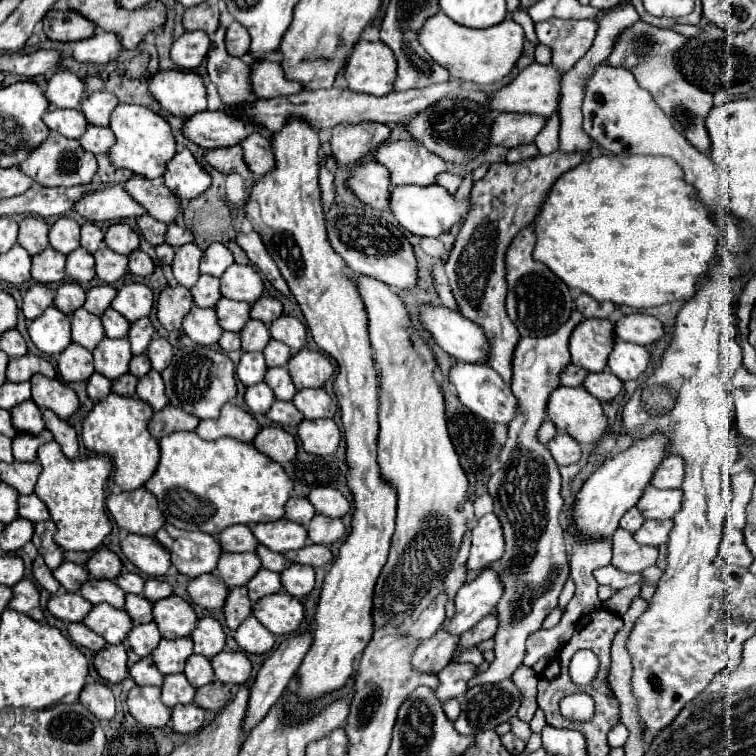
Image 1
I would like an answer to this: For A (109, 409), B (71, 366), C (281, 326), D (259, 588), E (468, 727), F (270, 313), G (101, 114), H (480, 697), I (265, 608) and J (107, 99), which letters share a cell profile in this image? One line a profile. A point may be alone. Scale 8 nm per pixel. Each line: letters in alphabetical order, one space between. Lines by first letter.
A
B
C
D
E H
F
G J
I

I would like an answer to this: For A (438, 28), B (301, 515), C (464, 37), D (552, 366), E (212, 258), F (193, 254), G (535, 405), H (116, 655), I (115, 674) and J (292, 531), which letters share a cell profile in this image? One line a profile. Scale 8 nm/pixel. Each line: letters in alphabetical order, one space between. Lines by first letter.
A C
B
D G
E
F
H I
J

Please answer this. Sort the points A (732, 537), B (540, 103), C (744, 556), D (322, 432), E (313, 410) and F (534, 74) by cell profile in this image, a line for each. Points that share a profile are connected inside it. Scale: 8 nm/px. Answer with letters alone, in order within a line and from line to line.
A C
B F
D
E

